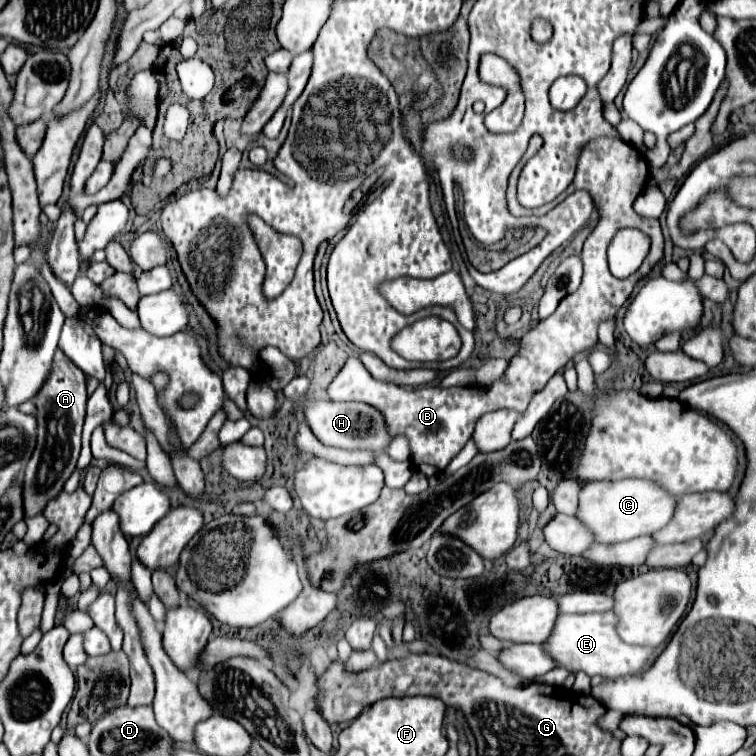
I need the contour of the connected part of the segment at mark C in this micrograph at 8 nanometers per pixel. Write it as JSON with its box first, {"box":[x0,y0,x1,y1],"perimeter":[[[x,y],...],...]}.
{"box":[578,479,676,543],"perimeter":[[[620,479],[620,481],[592,481],[582,487],[578,519],[588,525],[598,543],[620,543],[640,535],[654,535],[674,515],[676,499],[658,483],[648,479]]]}

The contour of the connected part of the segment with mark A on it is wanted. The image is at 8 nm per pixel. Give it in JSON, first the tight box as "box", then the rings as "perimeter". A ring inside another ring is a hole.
{"box":[22,349,86,517],"perimeter":[[[60,349],[54,355],[52,373],[34,403],[38,409],[38,443],[22,479],[24,517],[36,517],[44,513],[44,507],[50,503],[50,499],[56,499],[56,495],[62,491],[64,483],[76,469],[80,453],[80,435],[86,415],[86,377],[74,363],[64,359],[64,353]]]}

